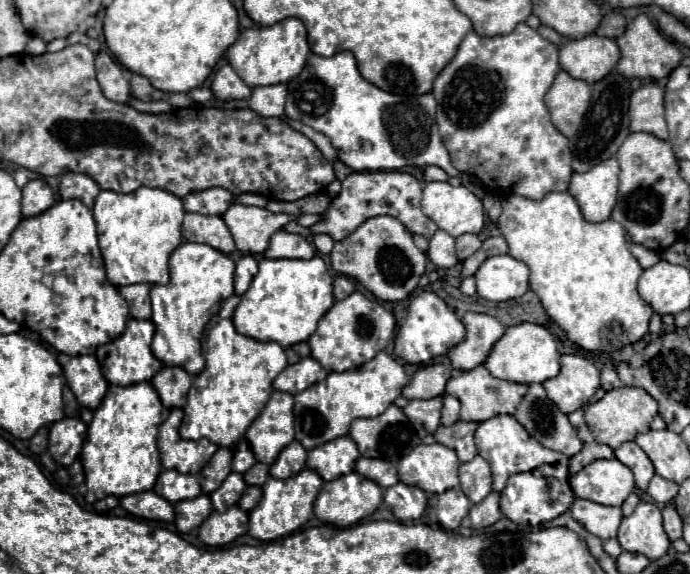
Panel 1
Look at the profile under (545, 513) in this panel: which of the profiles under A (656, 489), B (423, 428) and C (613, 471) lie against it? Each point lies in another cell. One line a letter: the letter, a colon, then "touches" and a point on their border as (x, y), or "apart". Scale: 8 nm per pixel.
A: apart
B: apart
C: touches (571, 489)

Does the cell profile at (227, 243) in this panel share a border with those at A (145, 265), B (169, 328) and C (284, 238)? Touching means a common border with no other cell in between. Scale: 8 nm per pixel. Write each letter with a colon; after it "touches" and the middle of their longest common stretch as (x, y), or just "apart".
A: touches (181, 227)
B: touches (209, 245)
C: apart

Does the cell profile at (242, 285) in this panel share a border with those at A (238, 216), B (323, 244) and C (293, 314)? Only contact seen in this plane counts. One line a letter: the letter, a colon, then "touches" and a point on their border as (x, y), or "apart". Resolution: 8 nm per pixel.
A: touches (250, 254)
B: apart
C: touches (253, 277)

